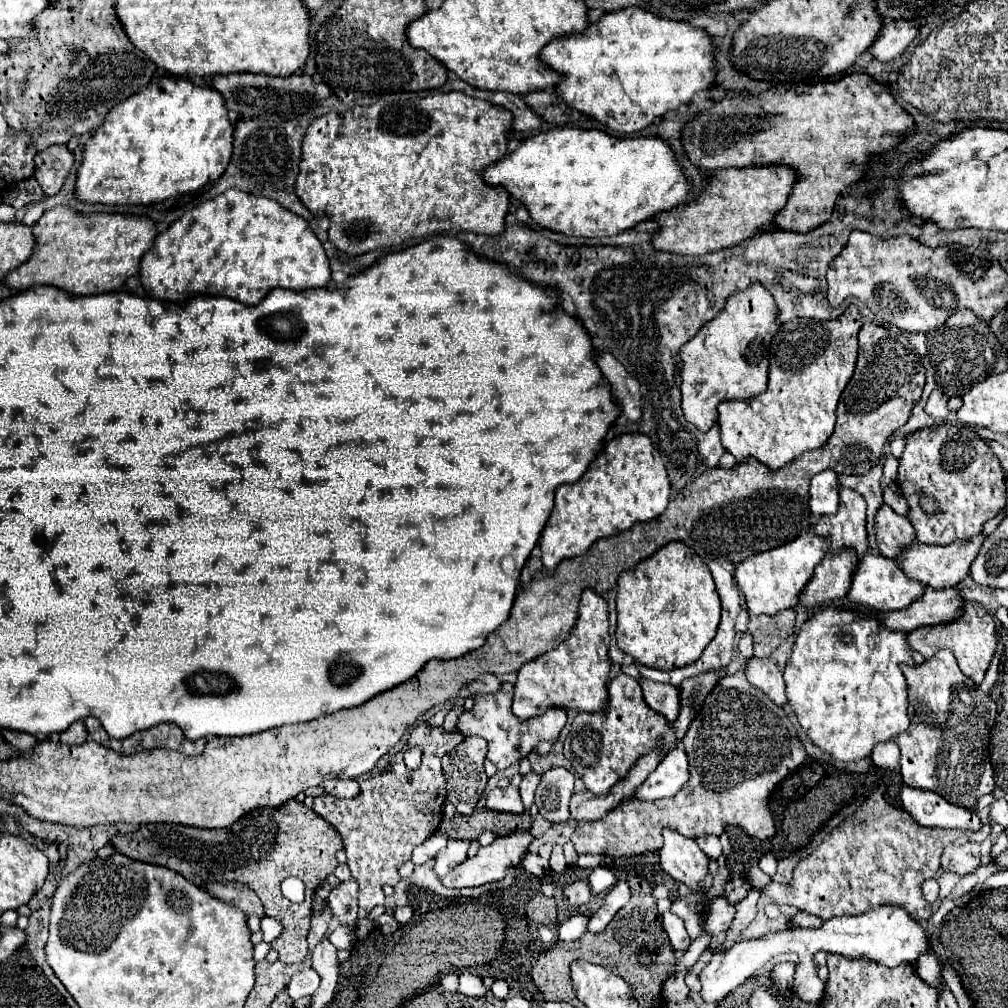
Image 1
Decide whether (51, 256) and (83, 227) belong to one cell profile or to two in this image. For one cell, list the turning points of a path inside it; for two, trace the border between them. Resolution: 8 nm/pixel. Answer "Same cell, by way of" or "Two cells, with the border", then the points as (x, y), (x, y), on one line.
Same cell, by way of (66, 246)

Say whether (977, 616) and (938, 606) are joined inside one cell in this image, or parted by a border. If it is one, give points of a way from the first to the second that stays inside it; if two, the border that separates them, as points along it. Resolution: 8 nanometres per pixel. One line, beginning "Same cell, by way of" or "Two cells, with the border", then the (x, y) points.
Two cells, with the border (907, 633), (913, 632), (916, 628), (950, 623), (957, 620), (962, 615), (963, 601), (965, 600)

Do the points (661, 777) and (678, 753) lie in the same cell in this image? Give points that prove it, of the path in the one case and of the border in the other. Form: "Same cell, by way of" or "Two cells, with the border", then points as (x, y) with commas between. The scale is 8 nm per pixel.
Same cell, by way of (667, 765)

